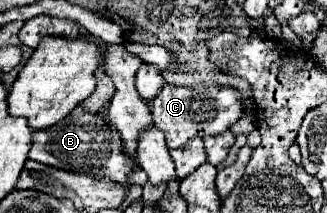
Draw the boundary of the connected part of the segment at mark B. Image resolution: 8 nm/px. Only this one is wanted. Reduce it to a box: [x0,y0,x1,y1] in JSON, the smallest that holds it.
[28,105,136,185]

